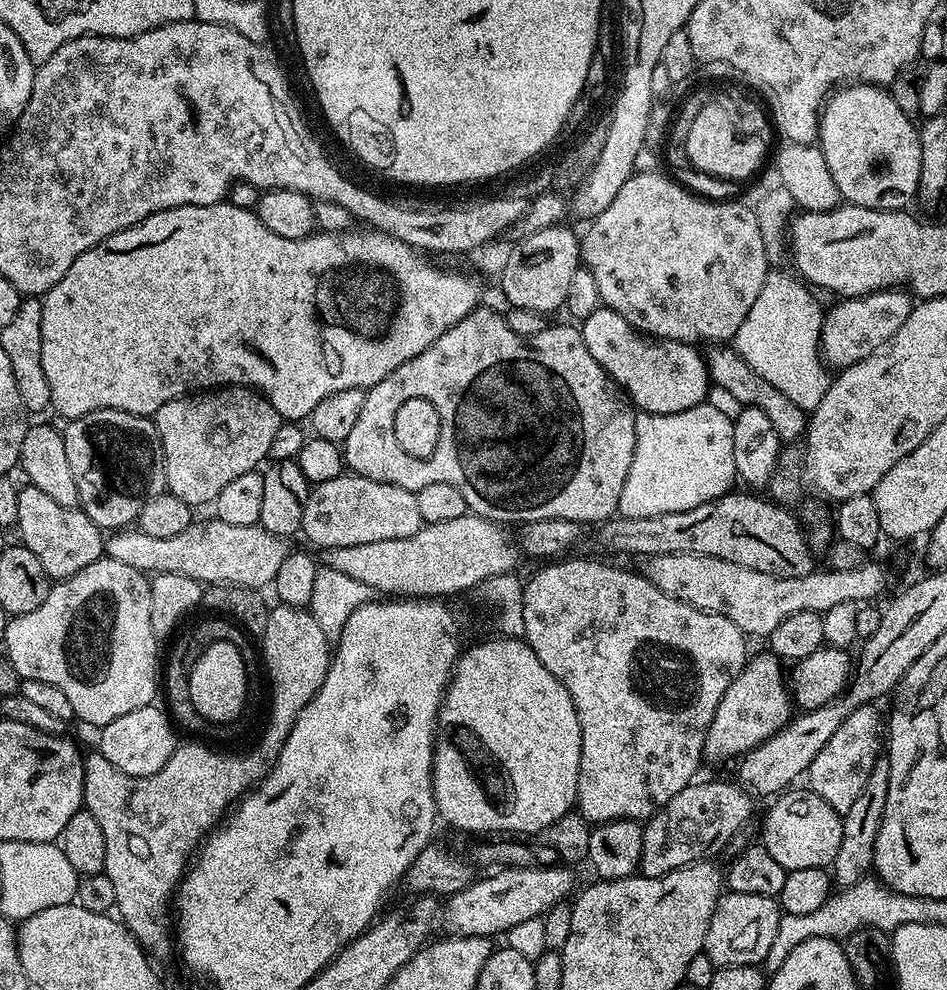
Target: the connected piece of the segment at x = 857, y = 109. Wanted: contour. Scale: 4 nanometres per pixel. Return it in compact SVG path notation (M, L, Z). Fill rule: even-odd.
M850 84L840 86L829 95L822 105L822 111L818 116L818 147L825 156L826 167L830 170L830 175L834 178L834 183L840 191L841 197L847 203L857 204L863 208L891 208L893 210L904 210L909 207L908 203L916 200L918 190L918 170L922 167L922 146L920 145L920 134L913 117L902 114L894 102L891 91L875 84Z

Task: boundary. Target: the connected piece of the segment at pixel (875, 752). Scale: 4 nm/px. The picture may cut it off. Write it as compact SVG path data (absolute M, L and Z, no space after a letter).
M875 703L863 704L855 708L834 730L830 742L818 750L818 758L810 762L806 773L807 787L822 798L836 812L843 814L850 810L850 805L856 801L862 786L866 786L866 778L870 778L870 770L874 770L874 762L881 759L882 741L886 736L886 720L876 709Z

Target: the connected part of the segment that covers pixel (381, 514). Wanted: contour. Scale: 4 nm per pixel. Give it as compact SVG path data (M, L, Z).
M341 474L330 478L330 482L322 482L315 485L308 493L308 500L304 504L304 513L302 514L302 536L305 536L312 544L317 544L320 550L326 548L341 548L342 546L362 546L362 542L382 542L386 538L410 538L422 526L420 515L418 514L418 502L416 493L406 490L402 486L394 486L386 482L374 482L370 478L362 478L355 474Z

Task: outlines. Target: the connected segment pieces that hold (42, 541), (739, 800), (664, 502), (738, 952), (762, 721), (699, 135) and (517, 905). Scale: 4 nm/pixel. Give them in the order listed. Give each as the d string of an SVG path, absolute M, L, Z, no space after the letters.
M31 486L20 488L15 527L20 528L19 543L37 556L38 562L42 562L42 570L46 570L52 582L69 580L105 555L105 533L83 510L58 506L58 502L42 494L42 490Z
M708 780L705 784L693 782L687 784L666 806L662 806L653 816L648 817L642 834L642 858L639 875L661 876L688 864L697 864L699 860L712 860L736 836L736 831L752 816L753 793L739 783L731 784L728 780Z
M712 402L682 410L678 414L650 414L640 412L636 417L636 445L626 486L622 486L619 515L626 518L650 518L654 514L674 514L678 510L694 510L702 502L726 495L736 480L734 470L733 417L727 416Z
M737 892L721 895L710 918L710 930L706 930L704 952L716 963L717 968L763 965L774 943L774 934L778 934L781 915L782 909L773 897Z
M770 650L763 651L757 656L756 653L749 655L743 670L732 679L730 686L726 686L722 702L718 702L718 710L714 710L714 718L704 739L705 761L713 760L716 764L723 760L735 761L766 742L766 738L778 734L778 730L782 730L792 719L794 701L786 683L785 665Z
M716 96L709 104L702 105L684 136L684 152L689 162L698 171L720 180L750 179L759 170L764 151L774 137L774 128L766 119L765 109L757 104L736 96Z
M568 866L501 867L495 874L481 875L484 876L481 880L480 877L473 879L470 886L443 901L443 931L454 936L503 937L514 926L530 922L530 918L543 918L552 907L567 901L573 895L572 887L576 884L576 876L571 871L575 872Z

